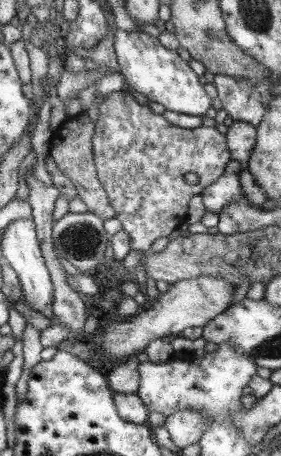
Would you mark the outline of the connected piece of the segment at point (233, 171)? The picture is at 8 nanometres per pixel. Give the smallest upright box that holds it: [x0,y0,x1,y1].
[201,159,247,213]

